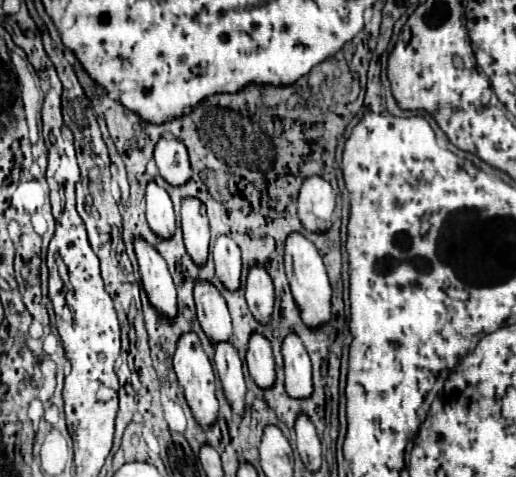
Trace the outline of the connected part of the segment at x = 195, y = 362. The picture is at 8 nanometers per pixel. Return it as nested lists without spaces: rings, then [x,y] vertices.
[[[188,332],[180,338],[176,354],[174,354],[174,370],[180,386],[184,388],[184,398],[192,410],[192,416],[198,426],[212,424],[218,418],[218,400],[216,400],[216,378],[212,372],[212,364],[202,350],[202,344],[194,332]]]

